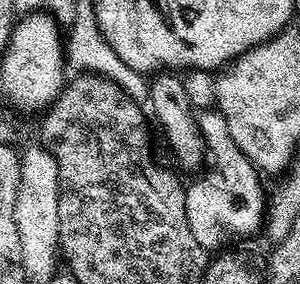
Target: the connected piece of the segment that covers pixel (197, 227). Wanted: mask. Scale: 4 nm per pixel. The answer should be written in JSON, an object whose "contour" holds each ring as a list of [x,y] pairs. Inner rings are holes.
{"contour":[[[211,108],[199,111],[196,117],[206,150],[210,153],[210,164],[216,168],[208,168],[198,176],[198,180],[186,186],[185,215],[196,242],[212,252],[227,247],[224,245],[234,237],[242,238],[252,235],[257,229],[259,231],[265,221],[268,198],[262,186],[261,173],[232,140],[223,114]]]}

